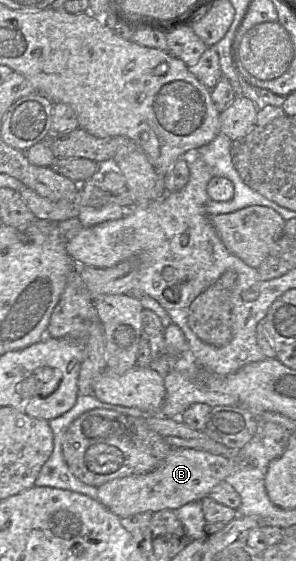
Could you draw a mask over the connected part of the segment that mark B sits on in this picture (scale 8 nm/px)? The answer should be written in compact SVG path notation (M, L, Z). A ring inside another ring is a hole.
M172 448L162 464L145 474L130 475L111 480L97 487L98 501L120 518L142 512L156 512L163 509L175 510L194 501L208 497L210 490L234 472L234 463L221 455L192 448Z

